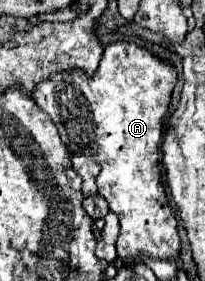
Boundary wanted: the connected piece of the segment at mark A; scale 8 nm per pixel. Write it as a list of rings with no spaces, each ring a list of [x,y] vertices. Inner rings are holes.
[[[115,41],[115,43],[109,43],[105,47],[105,53],[101,57],[101,63],[99,63],[99,69],[93,73],[93,75],[87,75],[85,71],[81,69],[69,69],[69,71],[61,71],[61,73],[55,73],[53,77],[49,79],[43,79],[41,83],[37,83],[33,87],[33,99],[35,103],[53,119],[53,123],[57,125],[59,129],[59,135],[61,135],[61,141],[69,147],[69,151],[73,153],[83,153],[83,155],[91,155],[93,161],[97,161],[101,165],[101,173],[97,177],[97,187],[99,187],[99,193],[107,199],[111,211],[119,217],[119,223],[121,223],[121,235],[117,239],[117,253],[119,257],[129,263],[131,259],[139,261],[139,255],[141,253],[147,253],[149,257],[153,259],[175,259],[179,255],[179,249],[181,249],[181,243],[179,243],[179,233],[177,233],[177,219],[171,211],[171,205],[169,205],[169,199],[167,199],[167,193],[165,193],[165,187],[163,187],[163,181],[161,181],[161,143],[163,143],[163,119],[165,115],[169,113],[169,105],[171,105],[171,93],[173,93],[173,87],[175,87],[175,81],[177,81],[177,71],[175,67],[169,63],[169,61],[163,61],[159,57],[155,57],[149,49],[137,45],[135,41]]]

